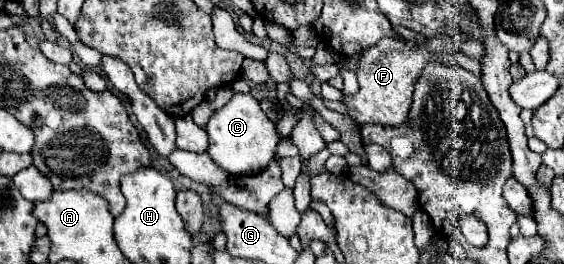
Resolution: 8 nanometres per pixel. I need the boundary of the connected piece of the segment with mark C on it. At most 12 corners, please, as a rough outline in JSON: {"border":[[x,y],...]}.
{"border":[[250,93],[206,125],[210,157],[232,175],[260,173],[280,141]]}

